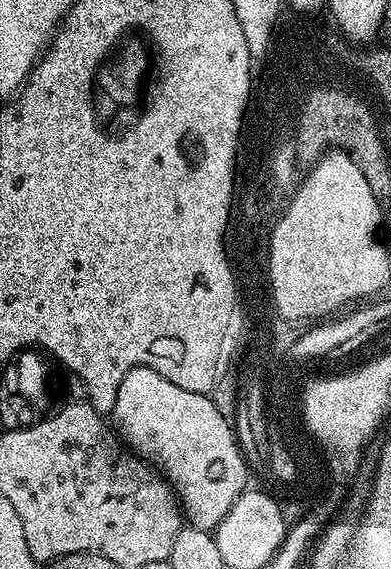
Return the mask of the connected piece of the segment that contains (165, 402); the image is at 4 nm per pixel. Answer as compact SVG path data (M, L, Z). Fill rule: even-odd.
M141 365L138 369L132 369L127 371L127 375L123 375L123 383L119 383L119 395L115 395L111 421L122 442L136 456L160 470L173 492L177 494L184 520L196 529L216 530L223 515L231 511L235 499L239 499L239 495L246 492L246 458L238 444L234 426L229 419L221 416L212 396L183 391L183 387L175 387L175 383L171 383L154 369Z

